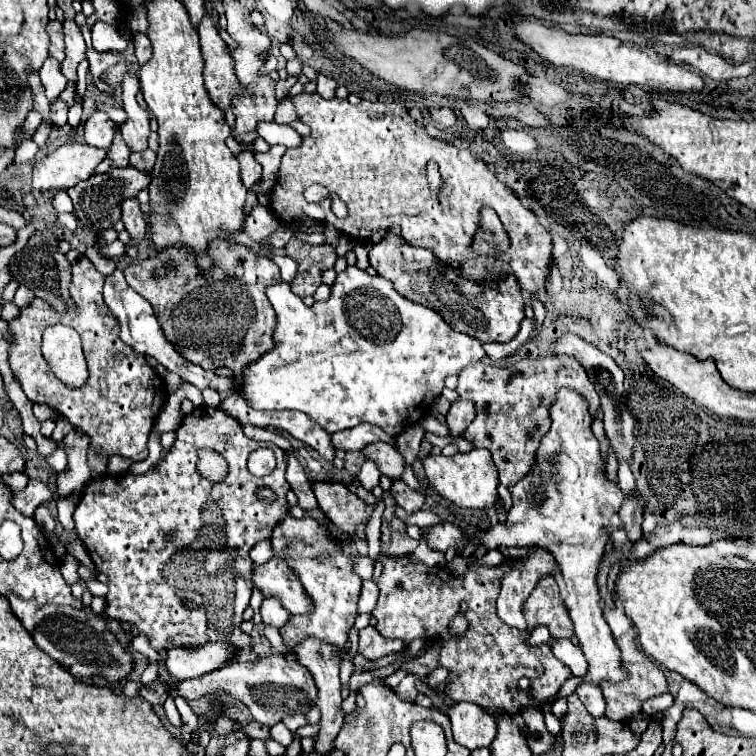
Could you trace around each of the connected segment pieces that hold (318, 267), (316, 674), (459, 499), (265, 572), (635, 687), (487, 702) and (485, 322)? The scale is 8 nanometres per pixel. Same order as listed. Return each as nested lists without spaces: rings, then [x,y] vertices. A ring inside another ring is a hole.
[[[294,237],[284,249],[286,255],[298,263],[298,273],[290,283],[292,291],[298,297],[314,295],[314,291],[322,285],[322,271],[332,269],[336,263],[336,249],[332,245],[308,245]]]
[[[306,639],[302,645],[294,647],[294,653],[298,657],[298,661],[310,671],[310,675],[314,677],[314,683],[318,687],[318,695],[316,695],[316,705],[320,707],[322,711],[322,719],[320,719],[320,733],[318,733],[318,739],[316,739],[316,745],[314,749],[320,753],[320,755],[326,755],[328,751],[334,749],[334,737],[338,735],[342,723],[344,723],[344,713],[340,709],[342,705],[342,697],[340,697],[340,679],[338,679],[338,667],[340,667],[340,661],[342,661],[342,651],[338,647],[330,647],[328,643],[322,643],[320,639]]]
[[[472,449],[468,453],[456,453],[454,457],[428,455],[424,459],[424,471],[434,489],[450,503],[466,509],[492,509],[498,501],[498,469],[490,451]]]
[[[272,557],[268,563],[254,567],[252,571],[254,587],[264,595],[264,599],[280,599],[282,607],[292,615],[304,615],[312,609],[302,583],[294,575],[294,571],[286,565],[286,561]]]
[[[628,631],[622,637],[616,639],[618,649],[622,653],[622,665],[628,671],[628,677],[622,683],[598,683],[598,687],[604,693],[606,699],[606,717],[612,721],[620,721],[620,717],[628,717],[628,713],[640,713],[642,711],[642,703],[650,697],[662,695],[666,693],[666,677],[664,673],[656,667],[656,663],[648,661],[648,657],[636,647],[634,643],[634,633]]]
[[[380,555],[382,575],[376,585],[380,589],[378,605],[372,611],[372,617],[378,619],[376,629],[384,637],[404,639],[406,645],[416,637],[426,637],[430,643],[436,639],[442,641],[440,665],[450,669],[446,695],[454,701],[472,701],[486,711],[518,715],[524,707],[534,707],[534,701],[550,701],[570,677],[570,669],[560,663],[550,647],[528,647],[526,637],[538,627],[546,625],[552,637],[572,637],[574,627],[570,615],[560,601],[558,583],[552,577],[542,577],[538,587],[530,593],[522,605],[522,615],[528,623],[526,631],[502,623],[496,615],[496,597],[500,591],[500,577],[510,571],[510,565],[498,567],[480,567],[474,559],[468,559],[468,571],[462,577],[454,579],[436,579],[436,567],[424,563],[414,563],[408,557],[390,559]],[[460,603],[468,605],[464,617],[468,619],[468,629],[464,635],[450,633],[450,621],[460,611]],[[522,677],[530,679],[532,697],[518,687]]]
[[[390,235],[370,249],[370,265],[380,277],[390,279],[402,297],[432,307],[446,323],[450,323],[450,327],[454,327],[454,331],[466,333],[480,343],[508,343],[520,331],[520,323],[524,319],[524,299],[514,277],[502,279],[498,287],[496,283],[490,287],[478,287],[476,283],[468,283],[452,267],[438,263],[430,251],[418,247],[414,249],[398,235]]]

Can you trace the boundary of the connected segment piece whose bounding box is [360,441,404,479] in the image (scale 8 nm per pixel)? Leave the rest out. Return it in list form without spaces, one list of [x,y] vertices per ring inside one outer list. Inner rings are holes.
[[[376,441],[376,443],[366,445],[360,453],[364,455],[364,459],[374,461],[376,467],[380,469],[380,473],[384,473],[384,475],[388,475],[392,479],[400,479],[402,469],[404,469],[404,459],[398,453],[398,449],[394,449],[392,445]]]

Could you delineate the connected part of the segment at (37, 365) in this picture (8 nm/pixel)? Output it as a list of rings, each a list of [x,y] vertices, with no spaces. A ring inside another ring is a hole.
[[[86,257],[72,263],[70,295],[74,311],[66,311],[66,315],[60,315],[58,311],[54,311],[54,307],[36,297],[28,307],[20,311],[14,321],[10,321],[14,343],[8,357],[12,375],[18,379],[22,391],[32,403],[44,403],[52,407],[54,411],[64,415],[76,429],[90,437],[90,447],[102,447],[102,451],[106,451],[106,455],[88,455],[88,465],[94,479],[108,473],[108,461],[112,455],[128,457],[130,461],[144,461],[148,457],[148,435],[166,401],[160,375],[148,365],[146,357],[138,355],[132,347],[120,341],[118,321],[114,319],[114,315],[110,315],[110,311],[106,311],[106,303],[102,299],[104,279],[106,277],[98,273]],[[54,323],[76,329],[82,339],[88,379],[78,389],[62,383],[50,371],[42,357],[42,331]]]

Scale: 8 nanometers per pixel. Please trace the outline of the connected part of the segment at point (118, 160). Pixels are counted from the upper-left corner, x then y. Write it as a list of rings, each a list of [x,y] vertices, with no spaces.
[[[116,131],[116,137],[114,137],[114,143],[108,151],[108,159],[112,163],[112,167],[128,167],[128,155],[130,155],[130,149],[126,147],[120,131]]]

